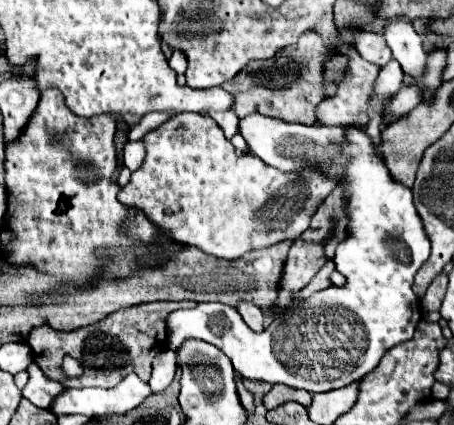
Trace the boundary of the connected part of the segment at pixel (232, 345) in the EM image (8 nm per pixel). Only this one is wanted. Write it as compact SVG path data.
M248 115L240 119L240 133L256 157L284 173L312 167L324 171L330 177L340 175L338 185L344 187L348 237L338 243L334 263L336 269L346 277L346 285L328 287L326 291L318 291L300 303L292 303L288 309L284 309L286 313L276 315L274 321L262 333L254 333L244 323L236 307L230 305L198 303L194 309L174 311L172 315L168 315L169 348L176 351L184 339L196 337L222 349L242 377L260 379L270 385L282 383L294 389L306 389L310 393L340 389L370 373L378 365L378 359L382 359L382 355L390 347L412 339L422 318L420 299L412 293L412 281L418 267L428 259L430 241L412 203L412 191L404 183L392 179L390 169L386 167L384 157L380 153L380 145L366 133L366 127L298 125L264 115Z

